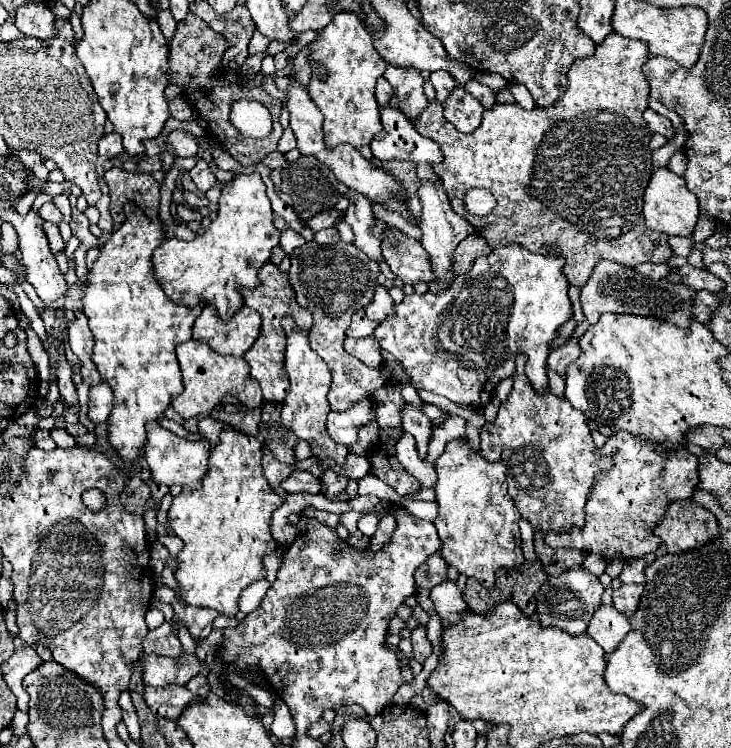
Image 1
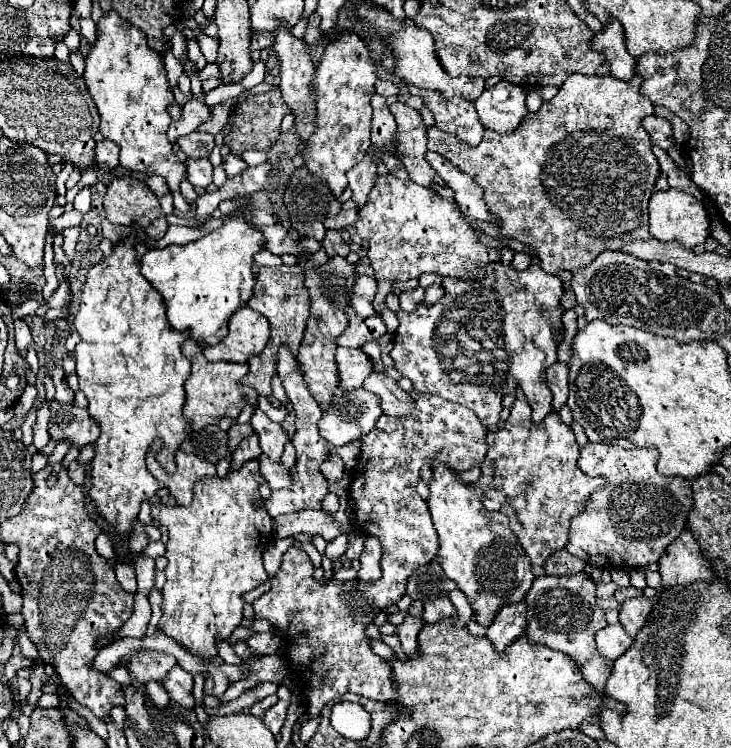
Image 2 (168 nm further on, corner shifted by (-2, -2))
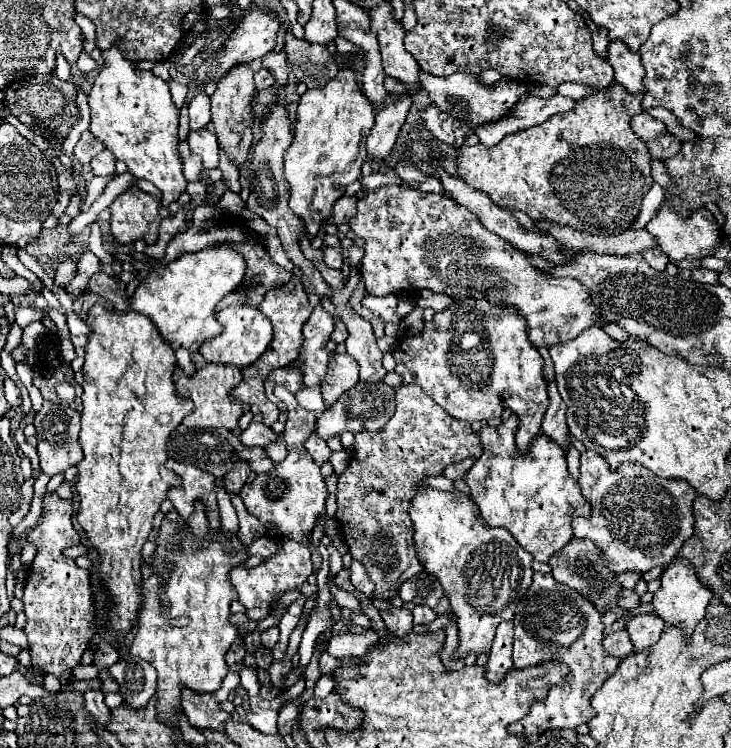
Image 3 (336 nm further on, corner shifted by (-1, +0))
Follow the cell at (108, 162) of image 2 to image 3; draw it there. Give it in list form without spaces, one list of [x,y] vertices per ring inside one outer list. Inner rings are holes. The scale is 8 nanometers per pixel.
[[[110,149],[100,151],[90,161],[90,167],[92,167],[94,175],[114,175],[114,165],[116,165],[116,157],[114,157],[114,153],[110,153]]]

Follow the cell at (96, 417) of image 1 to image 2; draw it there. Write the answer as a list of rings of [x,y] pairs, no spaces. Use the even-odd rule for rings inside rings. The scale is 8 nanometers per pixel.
[[[55,399],[51,401],[49,409],[51,409],[51,419],[47,431],[55,443],[69,441],[71,445],[85,447],[95,443],[95,439],[99,437],[99,427],[89,417],[87,409],[77,405],[61,405]]]

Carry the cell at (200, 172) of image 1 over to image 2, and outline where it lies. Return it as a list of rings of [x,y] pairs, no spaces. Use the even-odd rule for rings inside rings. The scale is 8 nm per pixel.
[[[187,159],[185,165],[187,165],[187,179],[193,187],[205,189],[207,185],[211,185],[213,167],[209,159]]]

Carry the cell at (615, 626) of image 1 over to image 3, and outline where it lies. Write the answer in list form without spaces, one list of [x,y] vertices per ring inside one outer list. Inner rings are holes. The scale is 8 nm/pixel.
[[[626,629],[606,635],[602,641],[602,647],[606,653],[610,653],[612,657],[618,657],[618,659],[624,659],[624,657],[634,653],[634,645],[632,645]]]

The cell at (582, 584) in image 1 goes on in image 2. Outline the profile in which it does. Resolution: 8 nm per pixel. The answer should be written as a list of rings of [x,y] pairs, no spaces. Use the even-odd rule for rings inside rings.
[[[577,573],[571,577],[543,575],[533,581],[533,587],[525,597],[525,605],[527,605],[527,615],[525,615],[527,641],[569,655],[579,665],[583,679],[599,695],[605,695],[605,681],[613,671],[613,661],[599,655],[595,647],[595,633],[607,625],[605,609],[601,609],[595,599],[595,583],[585,573]]]

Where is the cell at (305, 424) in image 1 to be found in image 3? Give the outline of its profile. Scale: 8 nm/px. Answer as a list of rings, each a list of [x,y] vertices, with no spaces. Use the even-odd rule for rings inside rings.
[[[276,385],[274,395],[280,401],[284,401],[288,407],[288,421],[286,421],[286,429],[284,429],[284,437],[286,437],[284,443],[288,449],[288,457],[276,465],[274,473],[258,475],[252,483],[246,483],[240,491],[240,497],[248,509],[248,513],[258,517],[264,525],[276,523],[278,531],[286,539],[306,543],[316,525],[318,515],[326,511],[324,503],[328,497],[328,489],[326,489],[324,477],[320,473],[320,467],[314,465],[314,461],[310,461],[310,453],[306,453],[306,447],[304,447],[306,439],[314,431],[316,413],[300,407],[296,401],[296,395],[290,393],[284,385]]]

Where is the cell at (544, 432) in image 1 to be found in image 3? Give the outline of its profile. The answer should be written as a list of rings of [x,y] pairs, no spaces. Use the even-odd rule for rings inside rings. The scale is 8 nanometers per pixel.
[[[516,415],[494,429],[484,425],[480,429],[484,453],[464,475],[464,483],[470,487],[470,497],[490,527],[506,527],[536,561],[548,563],[548,559],[572,539],[570,519],[574,515],[588,517],[592,505],[582,495],[578,481],[568,473],[566,451],[556,441],[540,433],[530,443],[530,449],[522,453],[514,443],[516,431]]]

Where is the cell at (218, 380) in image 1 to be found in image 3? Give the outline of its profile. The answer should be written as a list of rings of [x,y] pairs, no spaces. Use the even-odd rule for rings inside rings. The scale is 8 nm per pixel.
[[[194,353],[194,363],[196,363],[194,377],[188,377],[180,367],[174,371],[174,383],[178,391],[182,391],[182,395],[188,395],[196,405],[194,413],[190,413],[182,423],[186,427],[226,427],[226,429],[238,427],[238,419],[244,413],[244,409],[240,403],[230,399],[230,391],[242,381],[242,371],[232,365],[208,363],[200,353]]]

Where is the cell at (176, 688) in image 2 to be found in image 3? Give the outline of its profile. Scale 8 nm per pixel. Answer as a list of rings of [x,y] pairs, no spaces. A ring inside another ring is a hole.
[[[188,687],[182,689],[182,711],[186,713],[190,725],[202,727],[202,729],[216,729],[224,731],[224,721],[230,719],[230,715],[218,705],[214,695],[210,693],[196,693]]]

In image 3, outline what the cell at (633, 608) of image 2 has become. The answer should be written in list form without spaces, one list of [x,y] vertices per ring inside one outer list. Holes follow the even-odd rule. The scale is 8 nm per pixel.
[[[638,613],[626,625],[626,631],[630,633],[636,651],[644,651],[650,645],[654,645],[660,639],[662,629],[664,621],[656,613]]]

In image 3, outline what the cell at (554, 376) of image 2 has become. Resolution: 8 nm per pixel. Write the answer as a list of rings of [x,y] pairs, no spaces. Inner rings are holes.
[[[556,381],[548,383],[548,397],[550,397],[550,405],[548,405],[548,411],[542,421],[542,431],[566,449],[568,447],[568,425],[566,425],[566,417],[564,417],[566,403],[562,401],[562,397],[558,393]]]

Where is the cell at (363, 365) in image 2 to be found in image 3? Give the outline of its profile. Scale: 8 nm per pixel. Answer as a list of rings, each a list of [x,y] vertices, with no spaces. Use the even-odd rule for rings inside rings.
[[[336,353],[328,363],[326,379],[322,381],[322,395],[326,405],[334,403],[344,391],[358,383],[358,363],[348,353]]]

